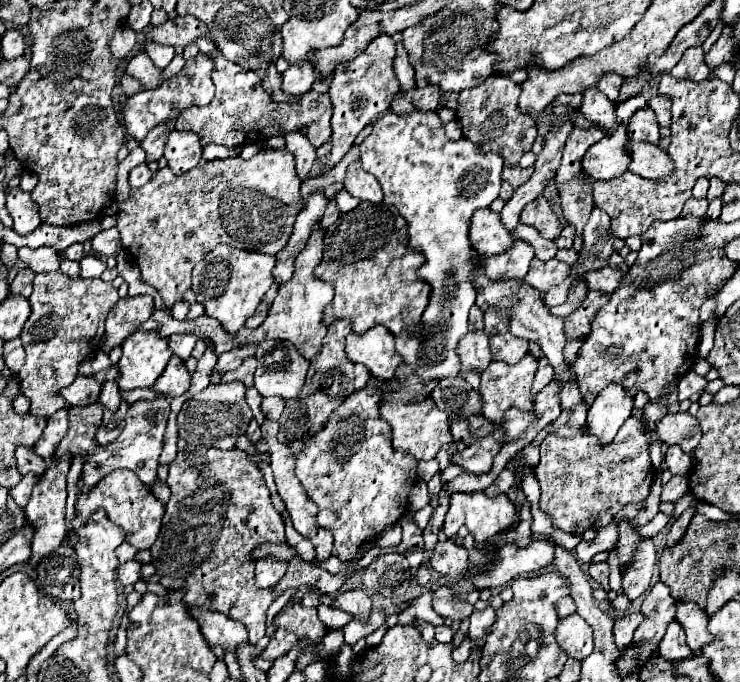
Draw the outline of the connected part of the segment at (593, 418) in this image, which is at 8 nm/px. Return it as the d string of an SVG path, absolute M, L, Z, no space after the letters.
M608 384L594 400L588 412L586 430L602 444L610 444L622 424L632 416L634 398L620 386Z

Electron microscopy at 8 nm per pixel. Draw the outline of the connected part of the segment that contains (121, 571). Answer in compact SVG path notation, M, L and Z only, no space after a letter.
M136 560L120 564L118 566L118 580L122 582L122 586L128 586L128 584L134 584L136 580L140 580L140 568L142 568L142 564Z

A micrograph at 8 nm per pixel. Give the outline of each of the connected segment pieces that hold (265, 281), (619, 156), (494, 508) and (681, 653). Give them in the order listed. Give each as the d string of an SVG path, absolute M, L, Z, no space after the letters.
M218 244L210 254L204 256L204 260L194 266L192 292L196 294L196 300L204 306L206 316L216 318L228 334L236 334L244 326L246 318L256 312L264 294L274 284L272 268L274 256L270 254L246 252L230 248L226 244Z
M622 124L612 136L604 136L600 142L590 146L582 158L584 174L594 180L612 180L626 172L630 164L626 152L628 142L626 124Z
M456 492L450 498L450 510L446 514L444 534L448 538L452 538L452 536L456 536L456 532L460 530L460 526L466 526L476 542L484 542L484 540L496 536L498 532L508 530L512 526L512 522L514 522L514 514L516 514L516 508L508 500L506 494L498 494L494 498L488 498L484 492L472 492L472 494Z
M672 622L660 642L660 648L658 648L660 656L668 662L678 662L682 658L688 658L688 656L694 656L694 652L686 646L686 638L684 638L684 630Z

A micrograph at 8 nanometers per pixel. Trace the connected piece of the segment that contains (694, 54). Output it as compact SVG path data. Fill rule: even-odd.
M690 48L684 52L682 60L670 70L670 74L678 80L692 80L700 82L708 78L710 68L704 61L704 52L702 48Z

